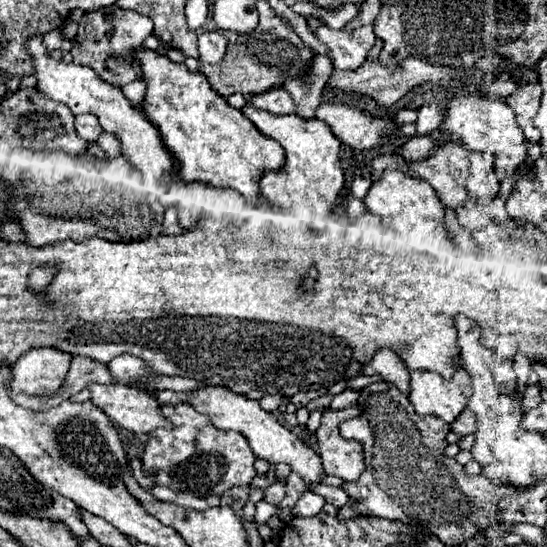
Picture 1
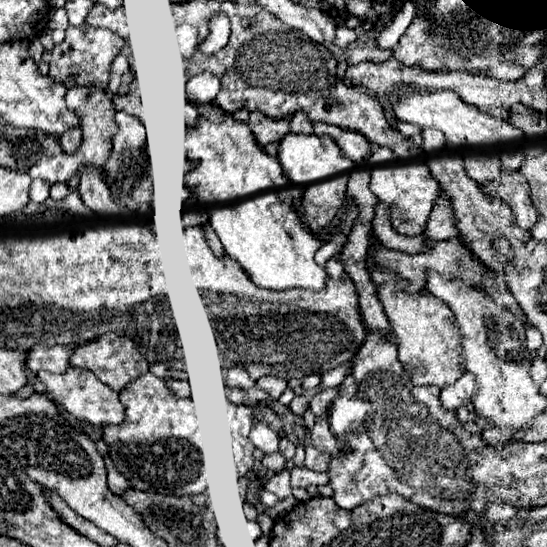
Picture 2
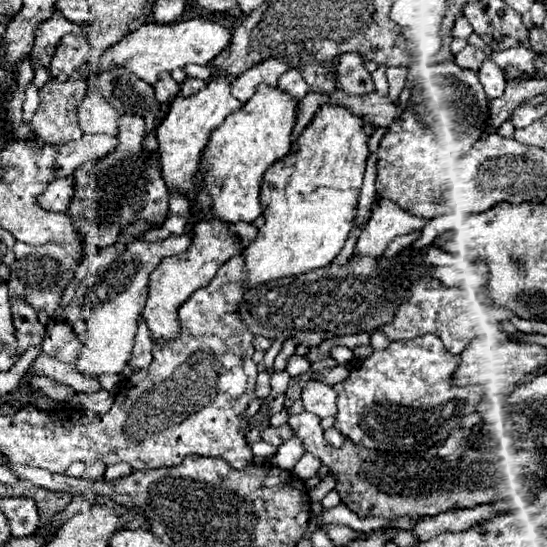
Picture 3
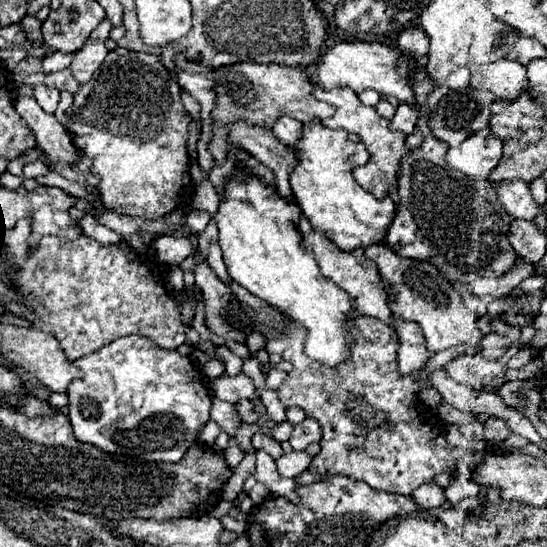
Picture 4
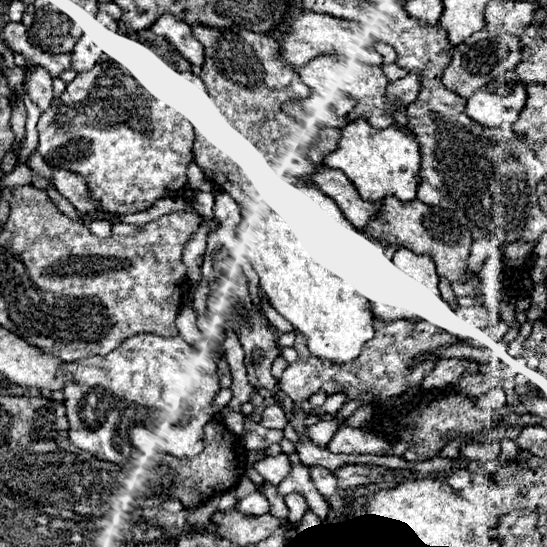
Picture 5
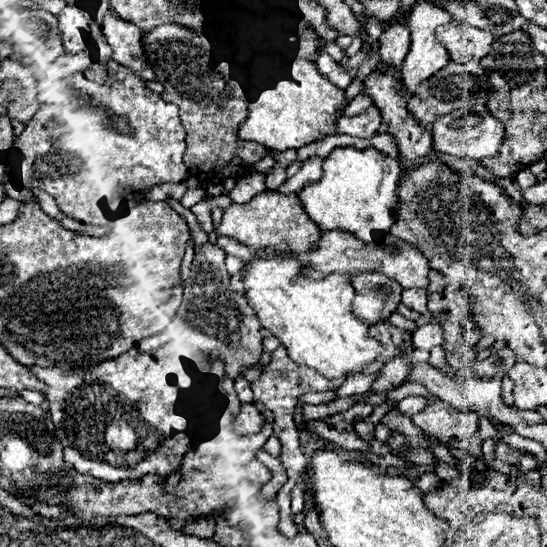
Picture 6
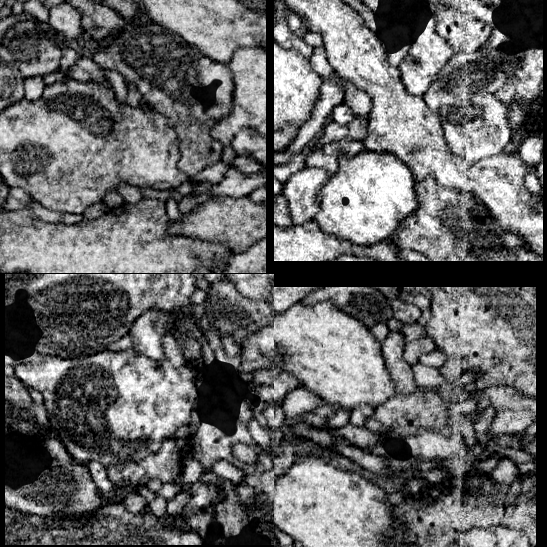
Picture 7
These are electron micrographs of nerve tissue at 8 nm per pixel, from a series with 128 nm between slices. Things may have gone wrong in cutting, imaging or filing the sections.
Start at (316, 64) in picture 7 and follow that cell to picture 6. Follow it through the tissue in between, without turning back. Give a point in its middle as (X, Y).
(332, 70)

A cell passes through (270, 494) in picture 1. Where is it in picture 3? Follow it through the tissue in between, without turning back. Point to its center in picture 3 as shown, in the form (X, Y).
(287, 455)

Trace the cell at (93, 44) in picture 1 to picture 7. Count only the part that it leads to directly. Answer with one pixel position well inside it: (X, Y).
(24, 46)

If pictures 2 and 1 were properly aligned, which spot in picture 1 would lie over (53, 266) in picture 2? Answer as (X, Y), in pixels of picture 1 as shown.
(88, 285)

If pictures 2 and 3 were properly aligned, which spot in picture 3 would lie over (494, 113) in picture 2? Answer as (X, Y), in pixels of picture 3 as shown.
(97, 47)

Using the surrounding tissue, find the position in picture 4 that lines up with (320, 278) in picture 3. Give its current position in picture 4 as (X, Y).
(242, 293)

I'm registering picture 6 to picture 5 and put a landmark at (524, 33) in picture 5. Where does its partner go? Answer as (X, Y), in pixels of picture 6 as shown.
(486, 66)

